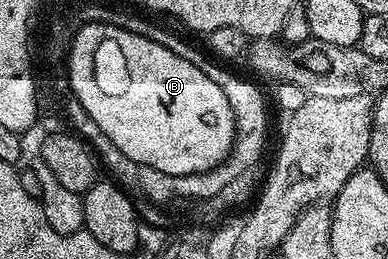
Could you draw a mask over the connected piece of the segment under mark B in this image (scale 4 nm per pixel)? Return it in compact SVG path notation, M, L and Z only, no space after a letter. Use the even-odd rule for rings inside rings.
M88 22L83 27L85 28L80 28L72 37L71 47L68 48L66 55L66 78L68 76L69 82L72 83L71 95L85 107L86 113L90 114L90 118L101 127L102 133L106 134L106 137L110 138L128 158L139 166L154 167L156 170L162 170L164 174L174 175L190 175L210 171L227 159L235 140L236 120L226 94L222 92L217 83L212 82L198 66L194 66L185 58L178 57L173 51L159 45L158 42L151 41L150 38L140 37L126 28L111 23Z

